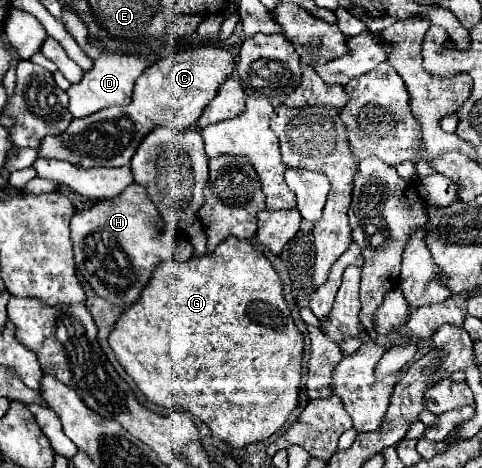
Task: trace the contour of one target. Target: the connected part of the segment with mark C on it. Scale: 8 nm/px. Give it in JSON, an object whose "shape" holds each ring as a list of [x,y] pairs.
{"shape":[[[205,44],[191,50],[178,50],[151,64],[135,82],[133,96],[127,106],[109,106],[99,110],[97,114],[85,118],[73,118],[69,128],[57,136],[41,138],[37,152],[39,158],[49,160],[65,160],[73,166],[81,166],[85,170],[105,166],[125,166],[135,154],[143,136],[159,126],[171,124],[177,130],[195,128],[197,118],[203,108],[217,94],[217,86],[225,82],[225,78],[233,72],[235,58],[229,50],[217,44]]]}

